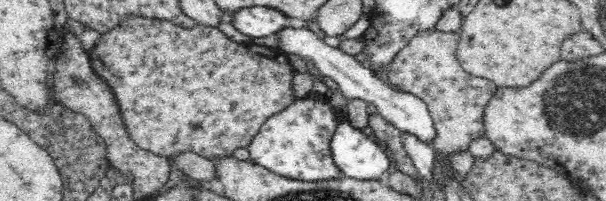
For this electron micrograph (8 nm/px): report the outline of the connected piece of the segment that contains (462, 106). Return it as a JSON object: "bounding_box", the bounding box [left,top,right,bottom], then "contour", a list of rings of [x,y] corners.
{"bounding_box":[382,27,498,153],"contour":[[[435,27],[420,29],[392,57],[382,75],[389,85],[427,102],[435,131],[435,149],[442,153],[466,149],[470,139],[484,133],[482,111],[498,88],[489,79],[484,81],[480,77],[466,75],[457,56],[460,38],[459,31],[440,31]]]}

